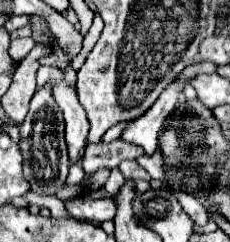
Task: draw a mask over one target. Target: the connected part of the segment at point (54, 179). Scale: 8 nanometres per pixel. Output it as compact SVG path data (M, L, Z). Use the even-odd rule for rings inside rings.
M45 83L31 99L31 109L25 121L19 127L21 131L21 153L23 153L23 173L31 183L31 191L53 195L59 187L65 185L69 157L65 153L65 121L59 105L53 99L53 85Z

